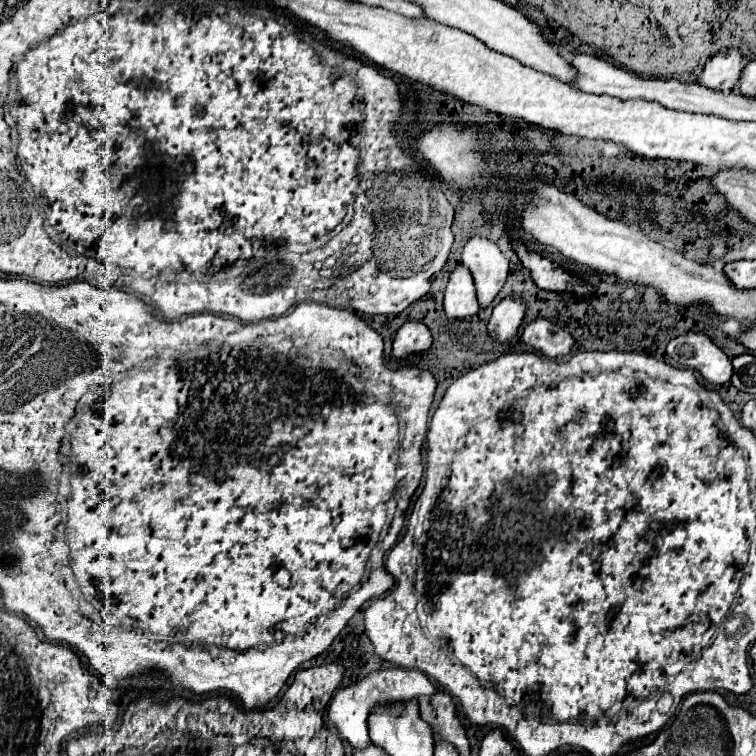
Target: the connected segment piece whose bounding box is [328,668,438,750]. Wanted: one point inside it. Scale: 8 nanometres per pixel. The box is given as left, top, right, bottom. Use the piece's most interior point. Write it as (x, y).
(349, 710)

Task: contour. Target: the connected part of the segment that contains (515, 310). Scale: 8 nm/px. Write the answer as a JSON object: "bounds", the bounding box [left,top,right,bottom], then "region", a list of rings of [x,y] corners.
{"bounds":[488,296,526,344],"region":[[[510,296],[504,298],[500,304],[494,306],[492,318],[488,322],[488,334],[500,344],[508,344],[518,334],[524,312],[526,304],[522,300],[514,300]]]}

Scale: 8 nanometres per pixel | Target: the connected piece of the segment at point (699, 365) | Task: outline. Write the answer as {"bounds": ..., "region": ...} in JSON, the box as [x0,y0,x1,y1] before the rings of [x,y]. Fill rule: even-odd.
{"bounds":[666,332,732,384],"region":[[[690,332],[670,340],[666,356],[680,366],[698,370],[712,384],[724,384],[732,376],[732,360],[704,334]]]}

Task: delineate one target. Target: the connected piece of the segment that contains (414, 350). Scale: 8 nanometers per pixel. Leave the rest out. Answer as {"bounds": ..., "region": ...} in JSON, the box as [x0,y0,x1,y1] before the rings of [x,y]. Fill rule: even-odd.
{"bounds":[392,322,432,360],"region":[[[406,322],[394,336],[392,358],[400,360],[412,354],[422,354],[430,348],[432,336],[430,330],[420,322]]]}

